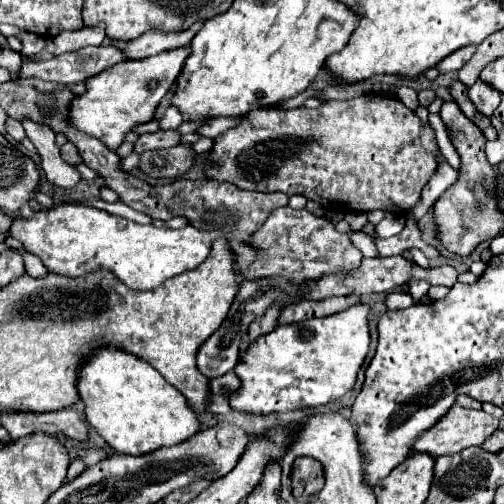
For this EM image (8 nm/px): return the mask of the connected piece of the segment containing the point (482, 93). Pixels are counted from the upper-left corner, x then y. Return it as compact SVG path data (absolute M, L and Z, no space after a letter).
M477 80L471 88L469 88L469 98L471 102L477 106L477 110L485 116L491 116L495 112L495 108L499 106L501 100L501 92L493 90L489 84L485 84L483 80Z

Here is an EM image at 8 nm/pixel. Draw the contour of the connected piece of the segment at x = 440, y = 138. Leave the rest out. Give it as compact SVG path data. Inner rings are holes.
M429 114L429 123L433 126L435 130L435 136L437 143L440 147L442 155L448 161L448 163L455 169L460 167L460 157L451 144L448 135L446 133L446 128L439 116L439 114Z

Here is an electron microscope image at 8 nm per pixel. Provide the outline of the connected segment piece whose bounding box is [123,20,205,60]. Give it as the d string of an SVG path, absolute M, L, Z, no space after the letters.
M199 20L197 24L193 24L193 28L187 28L185 32L157 32L157 30L145 32L145 36L131 40L129 46L123 48L123 52L131 60L141 60L141 58L149 58L149 56L155 56L159 52L165 52L165 50L189 46L189 42L201 30L203 24L205 24L205 20L203 22Z

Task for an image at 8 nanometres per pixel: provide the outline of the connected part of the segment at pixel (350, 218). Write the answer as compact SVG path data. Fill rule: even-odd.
M346 212L344 219L354 231L360 231L365 222L367 222L367 214L365 212Z

